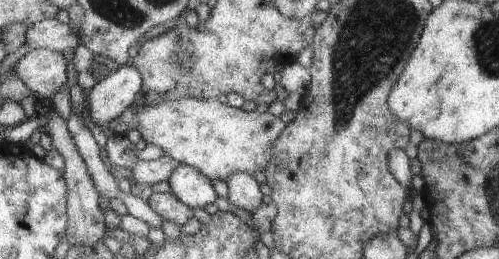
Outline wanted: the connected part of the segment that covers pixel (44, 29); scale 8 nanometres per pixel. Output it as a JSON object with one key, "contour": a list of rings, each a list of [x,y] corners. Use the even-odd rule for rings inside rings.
{"contour":[[[55,18],[29,26],[26,39],[26,44],[32,50],[46,48],[62,52],[67,48],[75,49],[80,43],[79,33],[73,34],[67,24]]]}

